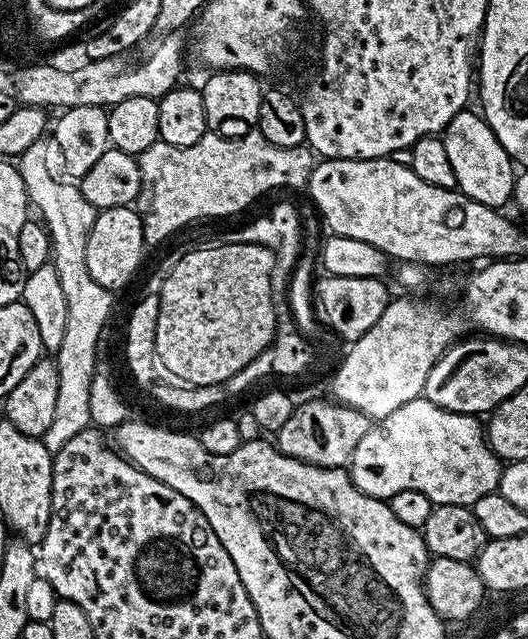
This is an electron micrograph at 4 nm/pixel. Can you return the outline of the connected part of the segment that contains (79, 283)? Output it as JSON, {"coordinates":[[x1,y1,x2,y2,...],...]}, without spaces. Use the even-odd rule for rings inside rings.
{"coordinates":[[42,141,34,142,24,154,19,155,17,165,27,189,28,203,34,209,35,206,39,209,38,217,51,234,51,262,57,272,57,280,61,280,65,304,69,307,65,336,53,358,57,367,57,409,53,411,53,424,49,424,49,432,45,432,41,439,47,449,54,452,73,440,77,432,92,425,89,416,89,384,93,384,93,376,97,372,95,353,99,350,103,325,111,314,113,294,97,284,93,276,89,276,89,264,85,264,85,244,95,223,95,206,85,201,78,185,66,186,61,179,51,175,43,145]]}

